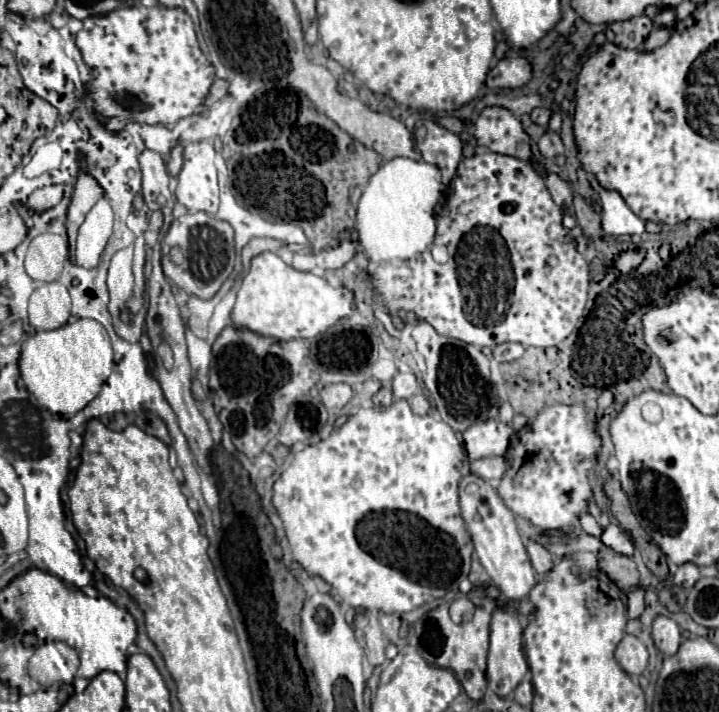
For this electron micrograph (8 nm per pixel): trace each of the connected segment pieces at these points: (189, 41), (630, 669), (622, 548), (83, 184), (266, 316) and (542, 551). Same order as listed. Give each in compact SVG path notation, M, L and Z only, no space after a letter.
M135 3L109 11L107 15L91 15L83 19L83 29L75 35L75 43L91 69L91 81L85 85L85 95L93 101L93 113L103 119L103 127L111 133L121 133L129 123L173 129L181 119L199 111L215 81L215 67L199 47L191 17L185 11L181 17L173 7L157 5L147 9Z
M625 635L619 643L619 649L615 651L615 657L619 661L619 665L633 677L641 675L643 669L647 667L647 659L649 659L649 653L645 649L645 645L633 637L633 635Z
M607 525L601 533L601 541L621 555L633 555L635 553L635 547L633 547L631 539L617 525Z
M77 153L77 161L79 161L79 173L73 185L73 197L71 203L67 207L67 233L69 233L69 249L71 249L71 263L75 263L75 237L77 237L77 229L81 227L81 223L85 221L85 215L91 211L91 207L103 197L103 187L95 181L95 177L91 177L85 167L83 167L83 153Z
M261 253L251 259L249 273L237 291L237 301L231 311L235 327L245 327L253 333L273 337L279 341L311 339L327 327L353 313L353 293L345 287L333 287L313 273L303 273L287 265L275 253Z
M527 539L527 553L529 553L531 565L533 565L533 569L537 571L537 575L545 575L545 573L551 569L553 555L551 555L541 543Z

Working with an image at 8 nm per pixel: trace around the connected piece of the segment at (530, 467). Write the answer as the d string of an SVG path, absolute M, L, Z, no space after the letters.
M555 405L543 409L533 423L517 431L511 439L511 449L507 451L507 473L501 479L497 491L507 503L507 507L517 513L519 517L529 519L533 525L551 531L567 525L577 525L581 513L587 513L587 501L593 493L591 489L591 469L593 469L593 457L601 449L601 437L595 431L595 423L587 423L585 409L581 405Z

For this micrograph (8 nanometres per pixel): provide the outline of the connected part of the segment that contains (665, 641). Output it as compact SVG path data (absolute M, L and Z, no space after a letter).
M657 617L653 621L653 641L655 641L655 647L665 655L675 655L675 651L679 649L681 645L681 631L677 627L677 623L669 617Z

